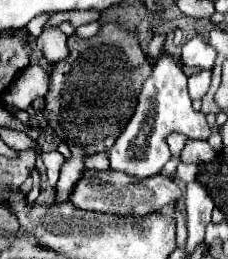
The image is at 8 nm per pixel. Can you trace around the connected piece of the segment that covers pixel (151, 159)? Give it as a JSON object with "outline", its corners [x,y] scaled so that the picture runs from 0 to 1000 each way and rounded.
{"outline":[[[711,205],[711,220],[675,243],[658,297],[632,313],[588,444],[570,452],[553,498],[526,514],[482,598],[482,653],[526,653],[553,668],[596,668],[596,683],[684,676],[737,622],[737,552],[728,529],[746,514],[798,514],[825,537],[912,544],[930,529],[930,490],[904,475],[886,436],[842,421],[842,390],[816,359],[816,290],[798,259],[763,236],[763,212]]]}

